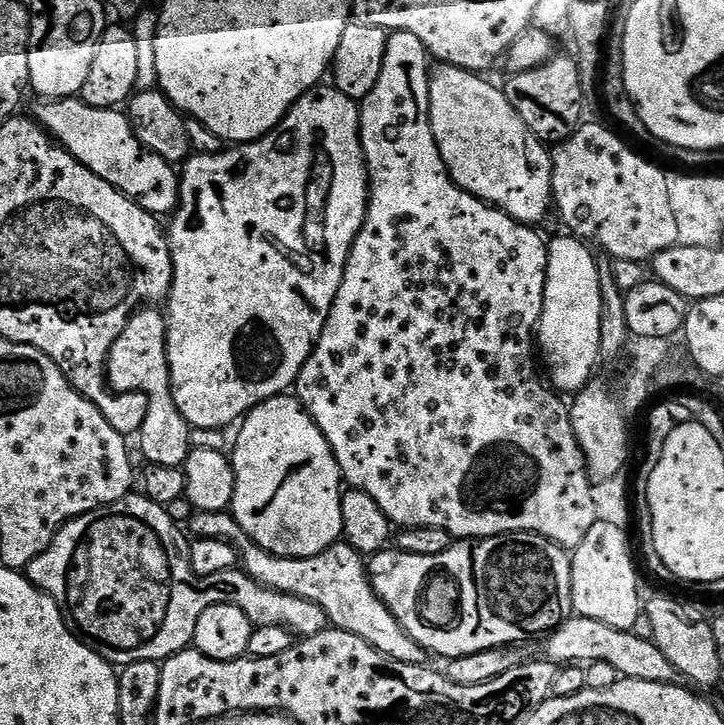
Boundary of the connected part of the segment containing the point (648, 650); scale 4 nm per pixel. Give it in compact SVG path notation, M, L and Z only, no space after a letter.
M572 616L549 635L547 657L556 664L589 664L604 661L618 670L623 679L680 684L677 668L662 654L654 641L638 638L630 630L618 631L585 616Z

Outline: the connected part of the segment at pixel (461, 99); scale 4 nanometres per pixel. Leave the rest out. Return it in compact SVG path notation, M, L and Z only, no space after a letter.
M437 63L431 69L430 82L430 122L434 130L440 156L448 168L448 175L459 188L472 196L477 196L485 204L513 216L522 224L540 226L540 223L554 208L552 199L552 153L543 140L522 122L520 115L510 106L499 87L484 81L483 75L457 68L453 64Z

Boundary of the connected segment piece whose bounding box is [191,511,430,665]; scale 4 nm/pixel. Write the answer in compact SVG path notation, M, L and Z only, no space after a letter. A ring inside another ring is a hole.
M231 511L196 512L193 517L191 535L206 540L224 540L232 545L242 557L243 571L262 586L273 588L282 594L294 594L298 598L306 598L314 602L314 606L322 606L331 627L341 628L350 634L358 634L358 638L370 642L374 650L398 662L422 665L429 663L428 651L406 634L400 620L394 618L394 614L390 614L382 598L374 594L365 557L346 542L337 542L334 546L322 550L322 554L310 558L276 556L255 544L244 533L242 526L238 526L238 522L232 517Z

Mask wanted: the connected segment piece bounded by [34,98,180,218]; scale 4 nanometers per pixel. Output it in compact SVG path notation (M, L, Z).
M73 98L70 100L40 102L34 116L40 127L61 148L66 149L78 162L82 162L82 166L86 166L94 174L98 174L98 178L110 182L110 186L117 188L123 196L128 196L134 203L142 206L157 218L171 217L172 213L176 211L180 202L180 176L177 169L173 165L167 164L162 158L158 158L158 154L144 148L142 142L138 142L127 115L123 111L114 108L86 106L83 100Z

